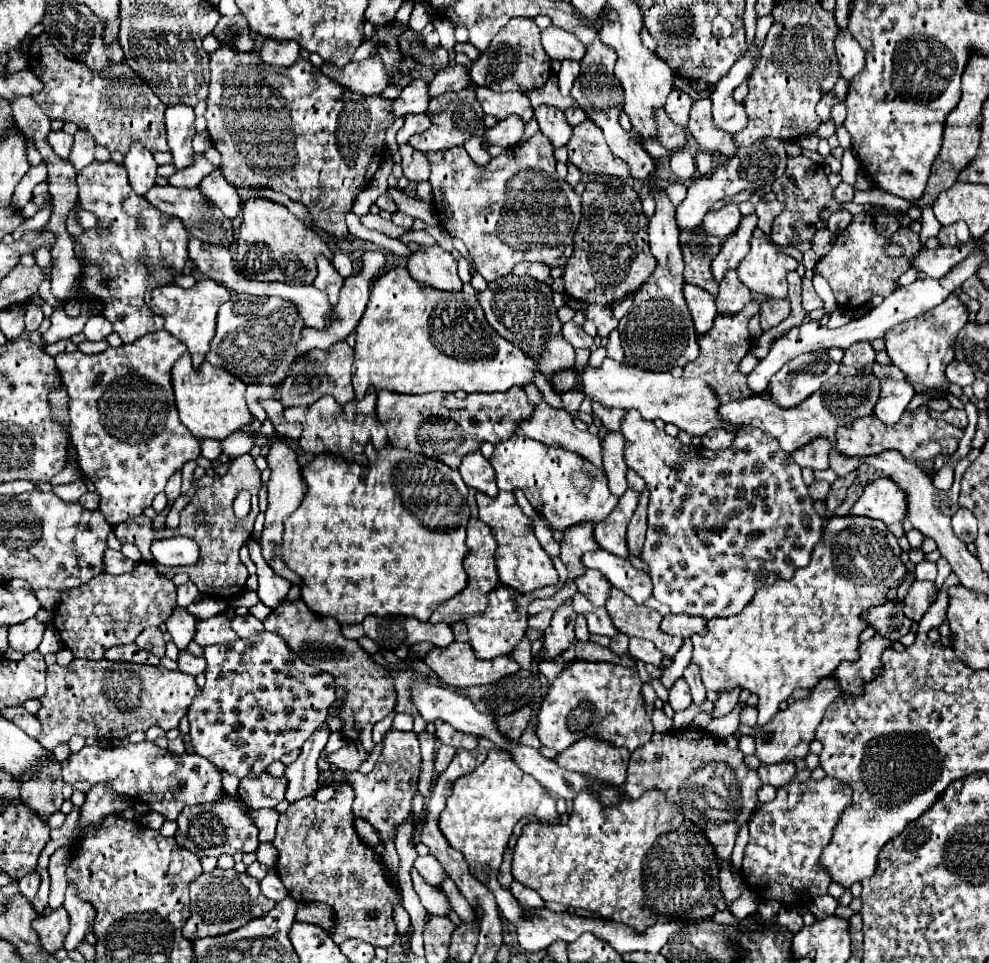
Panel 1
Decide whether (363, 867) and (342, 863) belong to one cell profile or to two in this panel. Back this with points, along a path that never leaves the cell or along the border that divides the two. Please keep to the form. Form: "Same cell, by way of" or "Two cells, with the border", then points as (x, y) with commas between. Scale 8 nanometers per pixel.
Same cell, by way of (353, 865)

